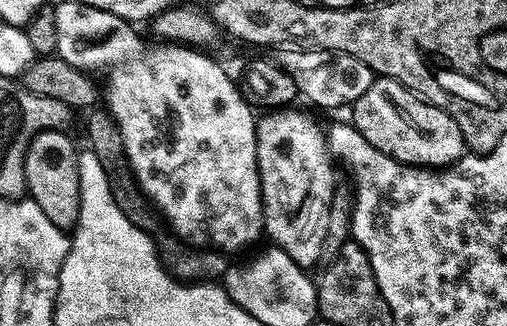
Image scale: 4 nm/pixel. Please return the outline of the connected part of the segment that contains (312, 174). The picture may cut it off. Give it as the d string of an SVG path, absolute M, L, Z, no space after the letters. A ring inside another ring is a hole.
M275 110L261 116L255 125L257 138L257 162L259 163L259 189L263 195L263 231L274 243L284 251L304 270L319 260L319 255L325 252L326 230L329 226L331 201L336 195L335 172L332 155L327 147L324 131L318 128L316 122L301 112L295 110Z

